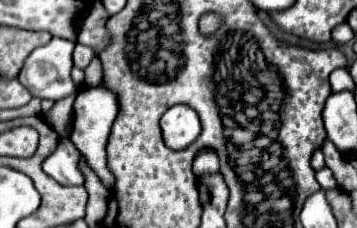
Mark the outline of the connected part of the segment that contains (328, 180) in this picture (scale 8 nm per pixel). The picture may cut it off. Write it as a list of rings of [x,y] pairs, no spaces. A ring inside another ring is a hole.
[[[328,168],[318,170],[318,172],[316,172],[316,180],[320,182],[320,186],[322,186],[324,190],[326,190],[326,188],[334,188],[334,186],[338,186],[336,180],[334,180],[334,176],[332,176],[332,172],[330,172]]]

